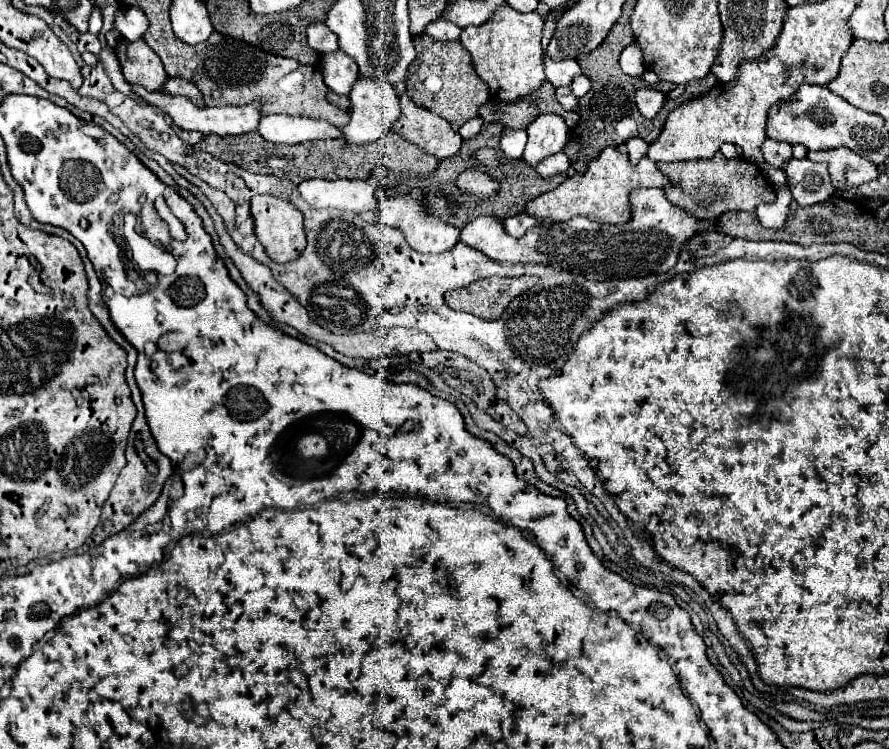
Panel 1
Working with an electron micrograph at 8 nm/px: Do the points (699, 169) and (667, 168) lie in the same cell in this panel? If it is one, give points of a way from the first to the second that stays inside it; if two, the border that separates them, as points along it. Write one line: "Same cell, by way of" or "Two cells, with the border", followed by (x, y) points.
Same cell, by way of (683, 167)

